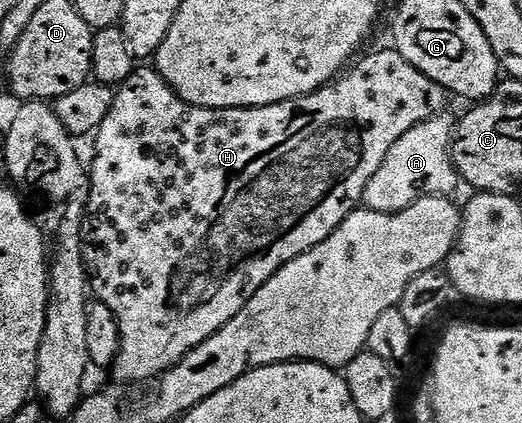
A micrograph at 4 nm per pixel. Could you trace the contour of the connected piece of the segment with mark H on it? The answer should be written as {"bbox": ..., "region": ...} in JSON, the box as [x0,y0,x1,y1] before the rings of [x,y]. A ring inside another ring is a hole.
{"bbox":[80,48,450,382],"region":[[[387,48],[369,57],[361,56],[343,75],[321,89],[307,93],[305,97],[280,101],[277,105],[255,105],[253,109],[194,107],[183,101],[154,67],[133,68],[131,75],[115,90],[116,98],[110,112],[94,134],[96,158],[92,165],[90,161],[90,184],[86,198],[86,209],[91,216],[80,227],[80,239],[84,243],[84,259],[92,276],[91,292],[95,300],[110,307],[110,311],[114,311],[114,319],[118,319],[120,354],[116,356],[114,366],[118,380],[155,382],[173,369],[186,354],[194,351],[194,347],[206,343],[210,335],[222,331],[222,327],[226,327],[226,323],[230,323],[230,319],[234,319],[234,315],[238,315],[242,307],[254,299],[256,292],[277,271],[286,267],[286,263],[330,239],[332,232],[363,202],[366,187],[370,179],[378,175],[382,159],[390,155],[390,147],[394,147],[394,143],[398,143],[406,131],[445,112],[444,104],[450,100],[445,89],[434,83],[434,79],[422,75],[422,71],[415,69],[395,48]]]}

